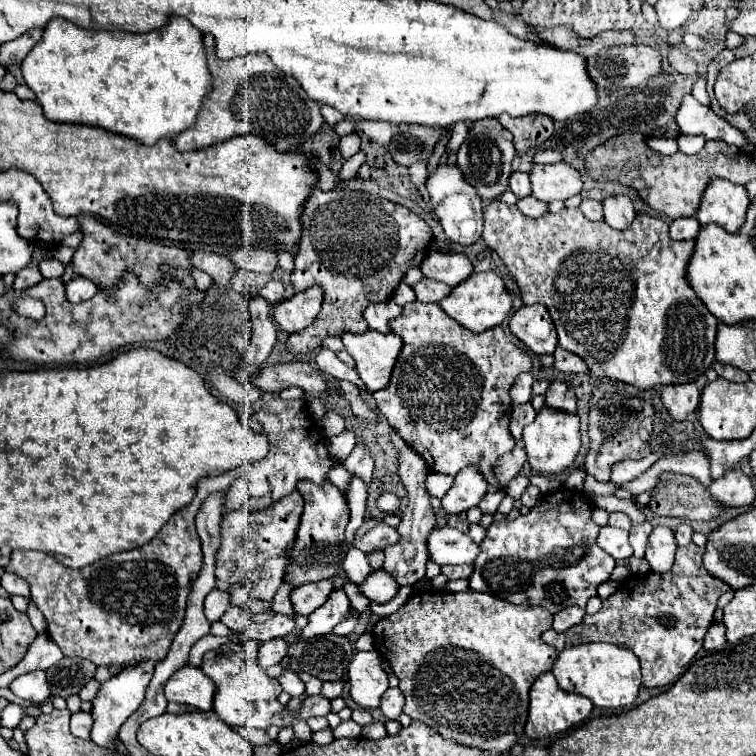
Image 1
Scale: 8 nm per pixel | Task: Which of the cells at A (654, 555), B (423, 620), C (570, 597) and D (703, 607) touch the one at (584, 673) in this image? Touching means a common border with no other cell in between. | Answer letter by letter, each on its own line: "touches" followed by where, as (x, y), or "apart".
A: apart
B: touches (555, 659)
C: apart
D: touches (617, 646)

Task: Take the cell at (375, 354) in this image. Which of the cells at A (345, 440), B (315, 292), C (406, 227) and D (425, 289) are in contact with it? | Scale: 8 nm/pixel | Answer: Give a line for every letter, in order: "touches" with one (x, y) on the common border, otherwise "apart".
A: apart
B: apart
C: touches (353, 332)
D: apart

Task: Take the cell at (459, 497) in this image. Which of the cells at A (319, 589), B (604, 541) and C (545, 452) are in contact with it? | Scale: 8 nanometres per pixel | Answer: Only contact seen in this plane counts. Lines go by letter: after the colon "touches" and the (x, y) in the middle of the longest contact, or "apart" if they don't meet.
A: apart
B: apart
C: apart

